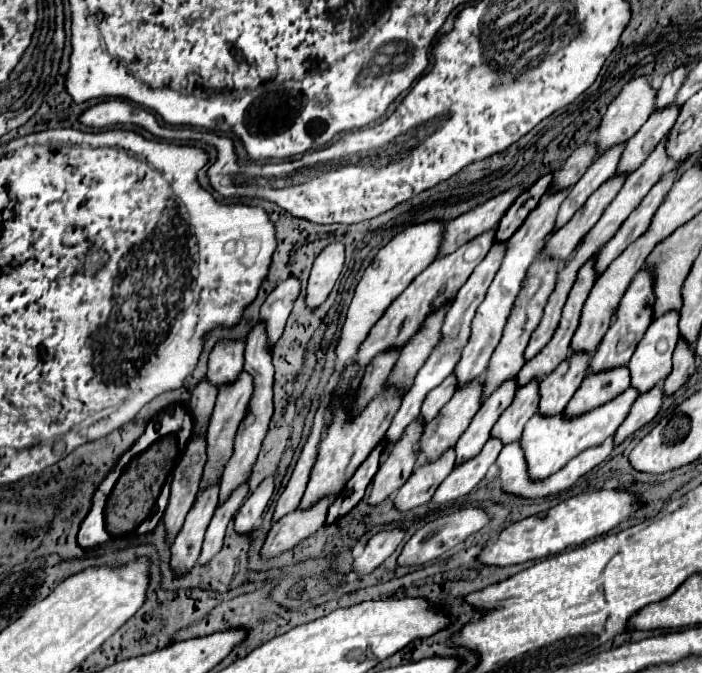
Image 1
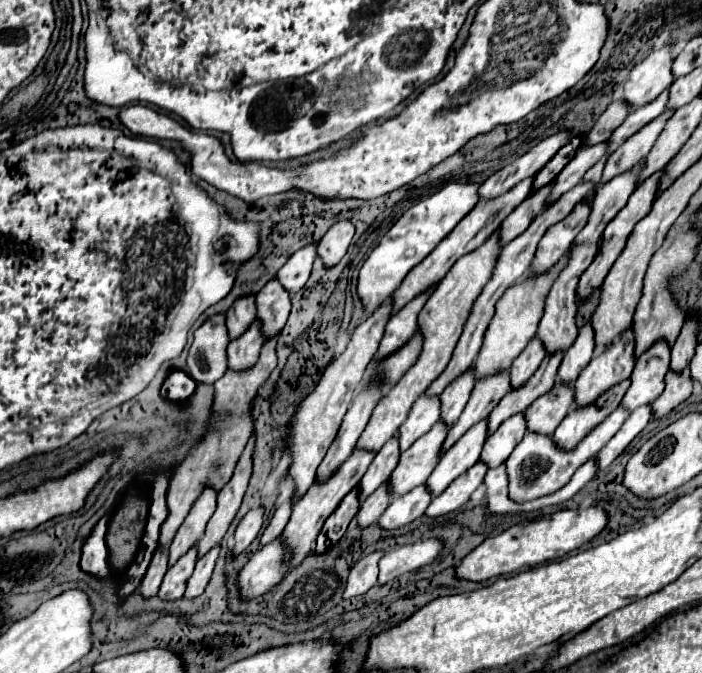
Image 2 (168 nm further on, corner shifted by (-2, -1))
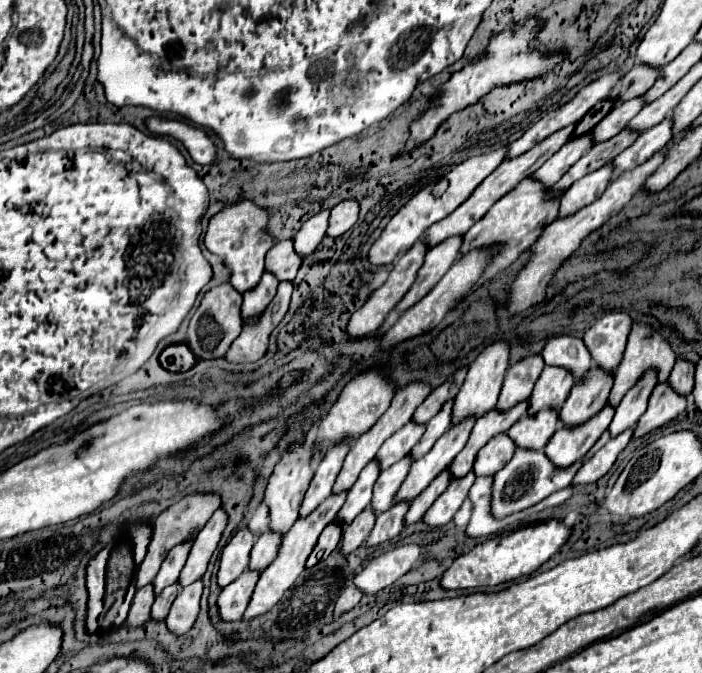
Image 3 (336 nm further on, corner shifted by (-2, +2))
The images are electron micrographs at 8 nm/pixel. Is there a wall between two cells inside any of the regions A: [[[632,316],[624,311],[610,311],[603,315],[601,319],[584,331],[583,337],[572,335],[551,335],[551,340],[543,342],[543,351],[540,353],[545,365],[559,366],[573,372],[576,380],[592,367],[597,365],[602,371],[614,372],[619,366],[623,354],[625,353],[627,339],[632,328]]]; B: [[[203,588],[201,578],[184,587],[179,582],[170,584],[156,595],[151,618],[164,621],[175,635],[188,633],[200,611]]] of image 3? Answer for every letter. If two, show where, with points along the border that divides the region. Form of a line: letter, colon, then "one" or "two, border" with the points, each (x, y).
A: two, border (582, 337), (587, 350), (593, 363)
B: two, border (182, 587), (174, 597), (164, 620)

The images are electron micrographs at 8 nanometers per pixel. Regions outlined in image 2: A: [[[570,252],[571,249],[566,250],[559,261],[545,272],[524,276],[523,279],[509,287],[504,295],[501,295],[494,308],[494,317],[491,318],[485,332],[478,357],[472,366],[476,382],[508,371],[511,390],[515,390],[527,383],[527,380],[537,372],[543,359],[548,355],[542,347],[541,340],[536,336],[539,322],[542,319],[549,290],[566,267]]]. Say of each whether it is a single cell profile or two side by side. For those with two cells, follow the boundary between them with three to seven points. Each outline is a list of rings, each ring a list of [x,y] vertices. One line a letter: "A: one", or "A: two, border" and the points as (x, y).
A: two, border (535, 335), (515, 357), (508, 370)

